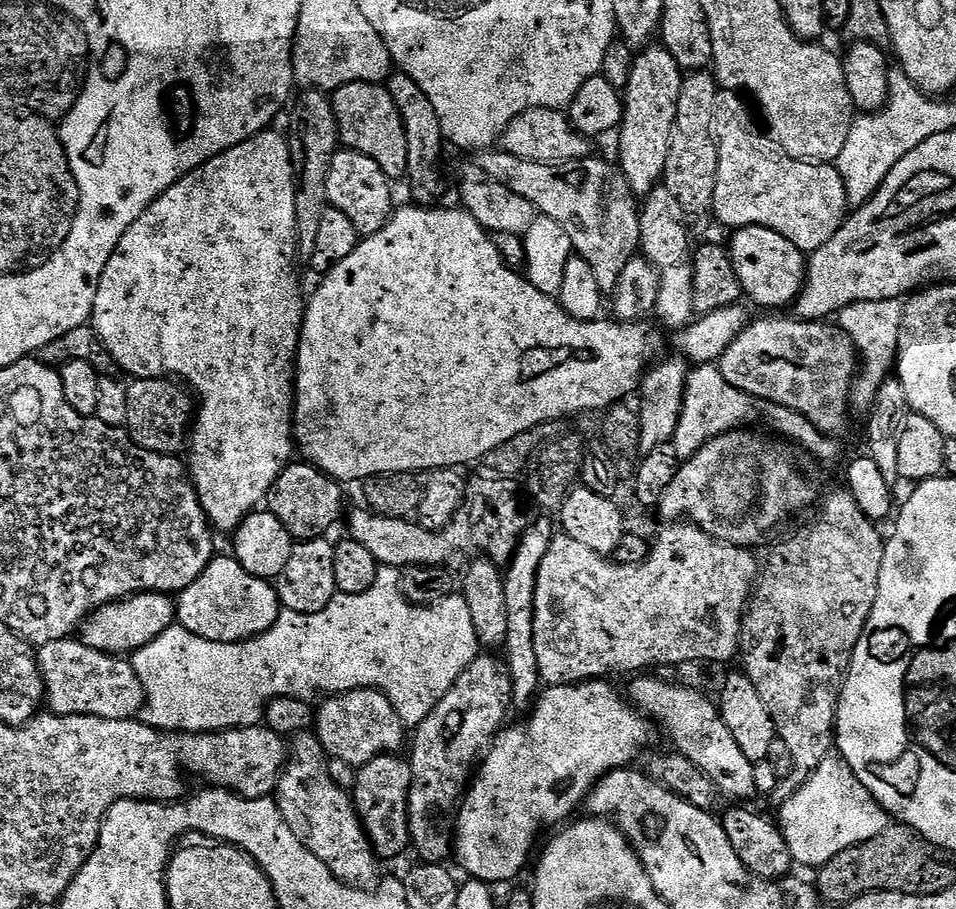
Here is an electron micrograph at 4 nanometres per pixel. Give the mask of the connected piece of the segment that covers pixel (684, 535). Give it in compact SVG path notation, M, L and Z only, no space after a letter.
M672 522L668 529L651 545L648 558L641 564L617 564L611 559L599 556L590 546L585 546L575 538L563 534L553 535L550 550L546 550L546 558L542 558L542 566L538 566L538 586L534 594L534 654L538 654L538 670L541 681L545 685L583 684L586 680L599 680L607 677L607 672L632 672L640 674L645 670L656 670L659 664L692 664L695 660L713 660L720 664L723 660L734 657L740 650L740 624L748 601L754 591L758 579L758 560L751 555L749 549L737 548L735 544L725 544L710 534L703 532L691 522Z

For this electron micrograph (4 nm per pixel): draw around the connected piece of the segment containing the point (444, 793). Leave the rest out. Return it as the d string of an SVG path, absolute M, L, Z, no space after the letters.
M480 654L466 666L466 670L450 686L450 690L434 706L434 710L422 723L415 725L416 737L411 737L412 753L412 785L408 799L408 821L410 822L410 844L420 855L425 864L444 864L447 856L454 852L454 817L464 799L466 789L474 775L474 769L484 753L492 747L501 728L509 719L508 712L512 708L512 679L508 673L507 663L494 656L496 654Z

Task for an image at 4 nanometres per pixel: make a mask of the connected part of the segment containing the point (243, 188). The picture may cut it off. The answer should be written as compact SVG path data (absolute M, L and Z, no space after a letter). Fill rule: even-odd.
M265 130L238 146L228 148L222 154L198 166L190 174L186 174L178 182L174 182L174 186L163 192L142 213L138 222L134 222L134 226L130 226L130 230L122 234L114 254L110 254L110 262L106 262L106 270L100 276L94 298L91 327L95 328L98 338L102 338L102 342L116 359L121 373L129 372L129 377L138 380L179 378L198 397L199 407L201 404L204 408L212 408L212 412L195 413L194 423L190 428L190 451L186 456L186 467L191 475L192 485L196 488L202 510L208 516L208 523L217 533L235 533L236 527L244 521L244 517L249 512L257 511L267 501L268 492L274 486L278 474L282 474L282 470L288 467L294 456L296 351L300 345L300 331L304 325L306 307L305 297L300 297L300 284L296 281L298 249L294 214L295 193L296 168L287 139L281 133Z

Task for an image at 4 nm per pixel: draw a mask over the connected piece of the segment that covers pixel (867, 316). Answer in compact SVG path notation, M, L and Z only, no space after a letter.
M892 299L851 303L838 313L838 326L854 342L861 364L859 374L852 382L849 400L849 405L855 413L858 411L861 414L867 414L872 411L872 406L877 400L878 390L889 379L895 367L902 316L901 301Z

